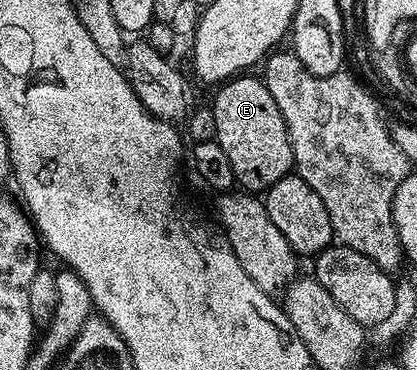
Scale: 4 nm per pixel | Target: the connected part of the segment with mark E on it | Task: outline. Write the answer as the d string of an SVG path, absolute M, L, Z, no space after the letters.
M249 76L226 81L211 101L215 112L215 141L227 152L231 168L235 168L236 185L249 192L264 192L294 169L291 140L275 96L267 92L260 77L245 77Z

